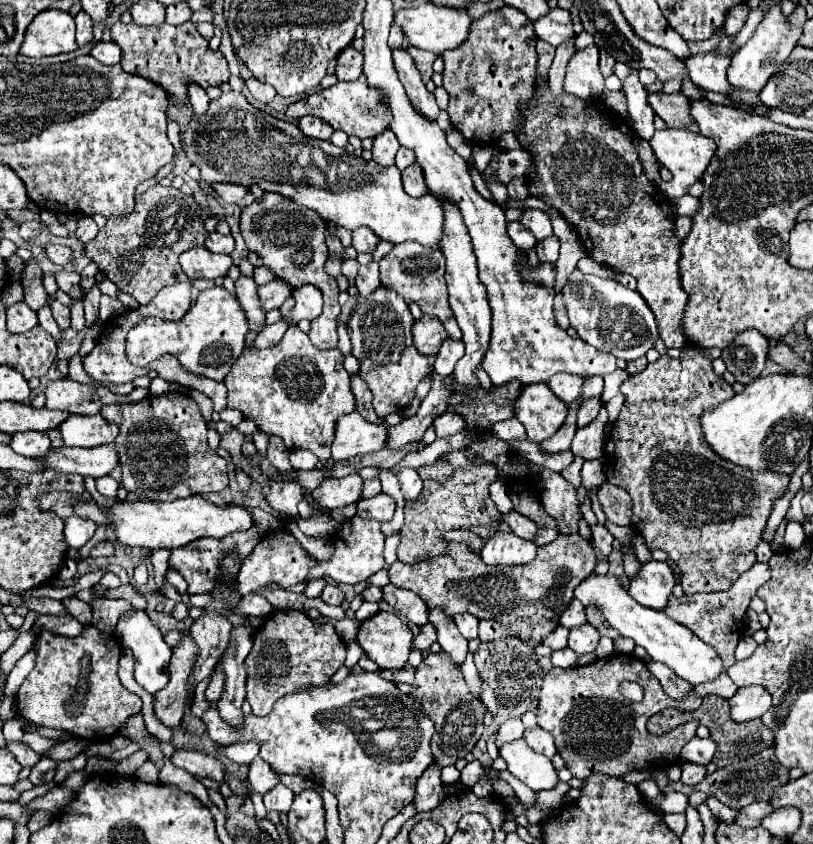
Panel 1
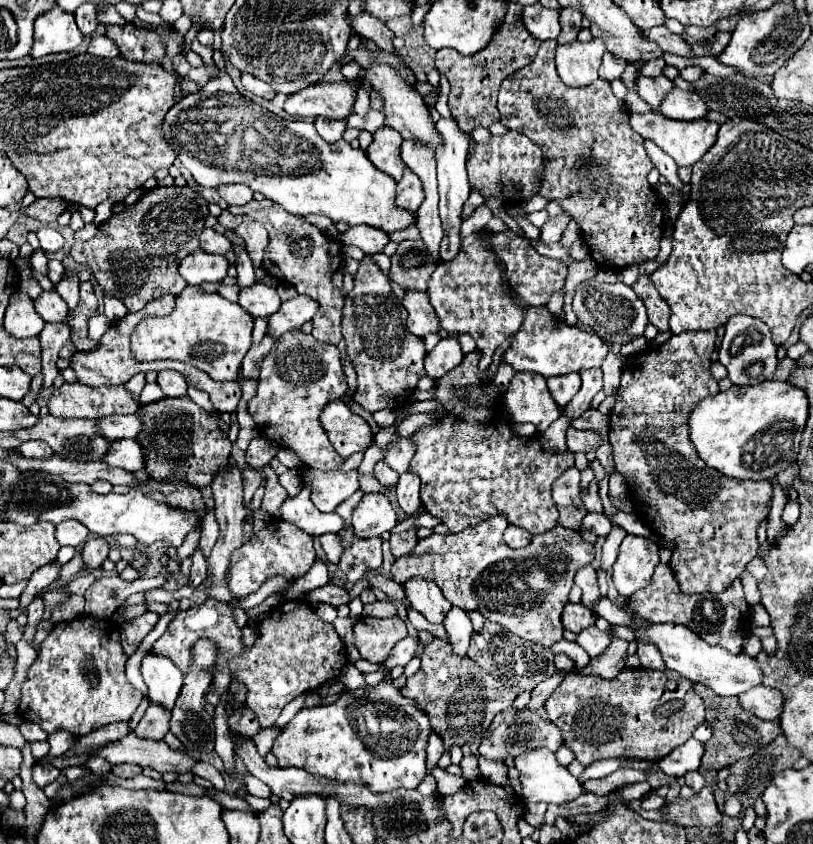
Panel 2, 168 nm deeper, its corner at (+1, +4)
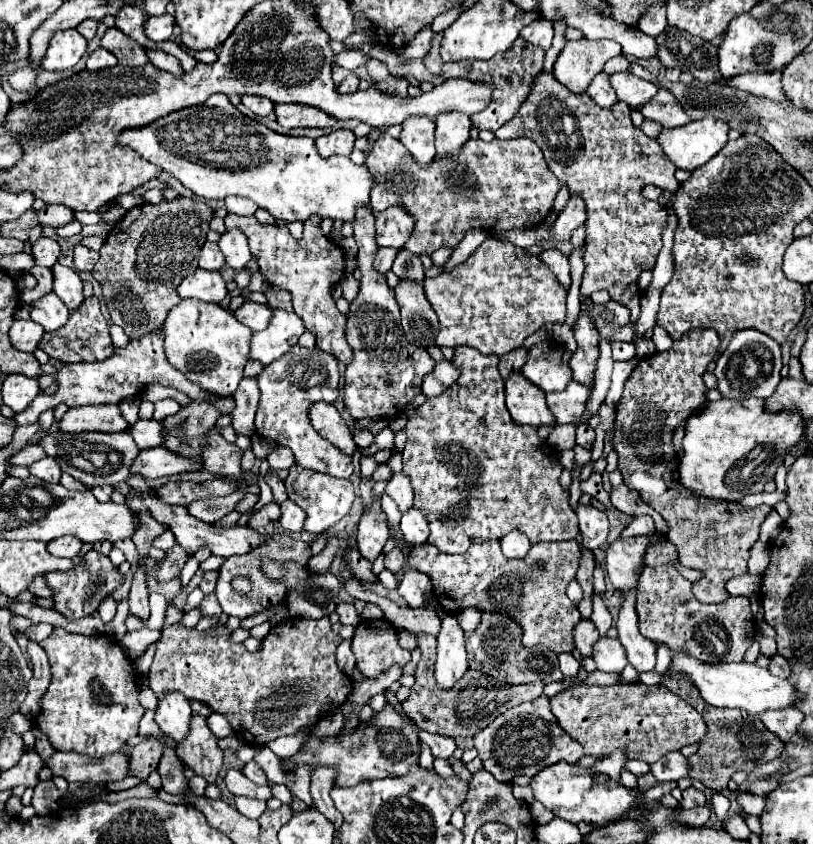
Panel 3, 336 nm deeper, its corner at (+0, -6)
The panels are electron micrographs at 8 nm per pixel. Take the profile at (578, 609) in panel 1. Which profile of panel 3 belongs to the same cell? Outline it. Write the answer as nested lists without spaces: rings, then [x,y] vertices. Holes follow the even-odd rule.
[[[585,619],[583,623],[579,623],[579,627],[575,627],[575,647],[583,657],[591,657],[597,639],[599,639],[599,631],[591,621]]]

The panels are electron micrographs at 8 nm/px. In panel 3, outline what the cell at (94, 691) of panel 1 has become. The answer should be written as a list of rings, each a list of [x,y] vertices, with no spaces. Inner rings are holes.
[[[55,627],[39,645],[49,657],[53,679],[35,723],[49,737],[53,749],[75,751],[91,759],[121,751],[127,739],[139,733],[139,721],[145,713],[139,703],[133,663],[121,647],[107,635],[85,637],[67,633],[61,627]]]

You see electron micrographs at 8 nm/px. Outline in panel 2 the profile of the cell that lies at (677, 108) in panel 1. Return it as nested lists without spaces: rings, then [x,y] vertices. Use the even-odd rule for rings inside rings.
[[[640,75],[638,77],[638,95],[654,111],[660,111],[662,97],[668,95],[672,89],[674,89],[674,83],[670,79],[666,79],[664,75],[658,75],[658,77],[644,77],[644,75]]]

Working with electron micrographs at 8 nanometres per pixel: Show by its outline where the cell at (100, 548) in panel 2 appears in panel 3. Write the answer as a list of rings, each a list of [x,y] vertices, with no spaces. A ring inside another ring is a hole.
[[[89,551],[83,555],[83,563],[77,565],[71,571],[51,571],[47,573],[47,585],[53,591],[53,609],[61,613],[65,619],[81,619],[87,615],[93,615],[99,607],[99,603],[105,599],[105,595],[111,595],[117,587],[121,587],[123,575],[119,569],[111,563],[109,557]]]

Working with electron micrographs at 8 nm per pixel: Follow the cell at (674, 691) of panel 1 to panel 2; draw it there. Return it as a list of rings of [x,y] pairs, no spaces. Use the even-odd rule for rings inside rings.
[[[638,643],[638,657],[640,657],[640,663],[644,669],[656,669],[656,671],[666,671],[666,665],[664,665],[664,659],[660,657],[658,649],[654,645],[648,645],[648,643]]]

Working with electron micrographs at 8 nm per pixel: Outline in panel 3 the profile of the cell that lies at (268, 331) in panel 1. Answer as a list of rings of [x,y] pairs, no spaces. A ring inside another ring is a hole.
[[[245,377],[235,395],[235,409],[231,411],[231,427],[239,433],[239,435],[247,435],[251,437],[255,433],[253,429],[253,417],[255,417],[255,409],[259,403],[259,387],[257,387],[257,379],[255,377]]]

